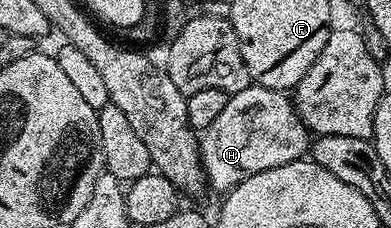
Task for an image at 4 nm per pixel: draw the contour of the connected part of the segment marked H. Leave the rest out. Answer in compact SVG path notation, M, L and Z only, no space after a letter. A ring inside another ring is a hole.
M255 82L246 90L238 90L237 92L233 92L229 95L228 101L226 102L226 107L222 109L222 114L218 114L217 120L210 122L210 126L203 129L202 135L199 137L201 166L203 168L204 178L209 189L212 187L214 191L220 192L219 194L227 194L232 191L234 186L238 186L246 178L250 178L262 170L274 170L274 166L286 166L290 162L305 159L305 157L309 155L310 133L308 131L308 127L304 125L302 118L296 112L295 103L293 103L289 97L287 100L284 96L287 95L285 95L283 91L275 88L264 88L261 84Z

